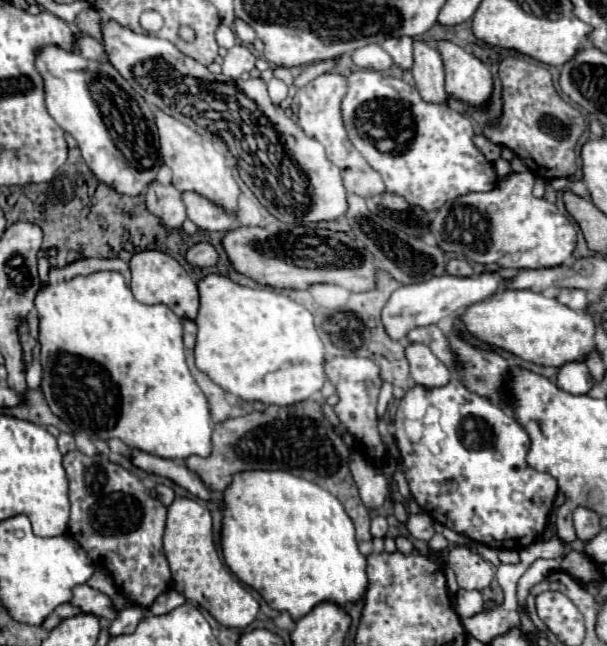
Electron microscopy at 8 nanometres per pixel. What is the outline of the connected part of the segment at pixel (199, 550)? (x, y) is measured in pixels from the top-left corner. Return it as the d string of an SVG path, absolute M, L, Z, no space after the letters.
M177 497L167 509L167 525L163 535L163 551L171 567L173 587L207 609L221 625L243 629L255 621L259 613L257 599L241 585L241 581L223 565L211 531L209 509L187 497Z

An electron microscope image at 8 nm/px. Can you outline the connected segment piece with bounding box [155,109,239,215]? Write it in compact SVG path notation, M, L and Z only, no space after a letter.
M157 109L155 115L157 131L159 131L159 147L163 153L163 161L169 161L173 185L179 191L195 191L203 197L211 199L215 205L227 209L229 213L237 215L237 199L239 199L239 187L233 179L231 167L227 165L227 159L213 147L211 141L203 139L197 131L187 127L185 123L179 123L171 115Z

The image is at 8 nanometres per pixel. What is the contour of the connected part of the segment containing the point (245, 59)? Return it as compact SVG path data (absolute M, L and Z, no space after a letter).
M233 45L223 61L223 75L241 77L241 73L251 71L255 67L255 53L247 45Z

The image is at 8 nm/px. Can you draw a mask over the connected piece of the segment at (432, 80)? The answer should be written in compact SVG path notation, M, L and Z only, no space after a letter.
M413 41L413 79L421 97L429 103L447 103L447 93L443 87L443 63L435 47L423 41Z

